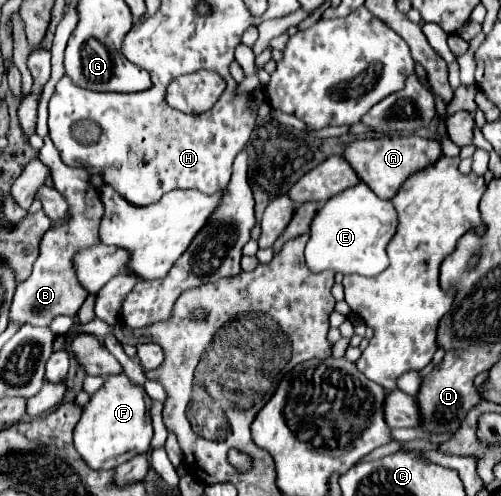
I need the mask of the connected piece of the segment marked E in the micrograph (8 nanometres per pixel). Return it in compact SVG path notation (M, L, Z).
M364 182L336 198L324 202L312 220L310 242L306 246L306 264L314 272L334 270L340 274L376 276L388 268L386 246L396 234L398 214L392 202L378 198Z

